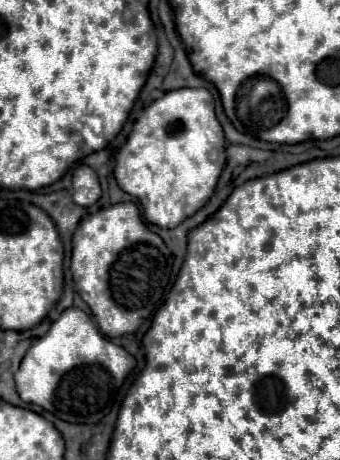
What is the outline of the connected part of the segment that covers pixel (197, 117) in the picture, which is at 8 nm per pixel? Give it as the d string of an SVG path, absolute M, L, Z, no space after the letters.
M179 88L165 92L161 98L151 102L151 106L135 122L127 138L127 144L117 154L113 174L121 190L125 190L141 202L143 216L147 222L157 224L161 228L175 228L209 202L223 166L225 136L219 120L215 118L211 92L207 88Z

